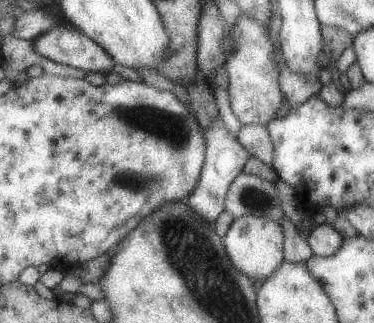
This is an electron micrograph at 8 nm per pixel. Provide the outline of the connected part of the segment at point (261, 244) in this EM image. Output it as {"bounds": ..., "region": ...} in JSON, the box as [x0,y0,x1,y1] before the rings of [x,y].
{"bounds":[222,215,285,281],"region":[[[249,215],[235,219],[222,241],[233,266],[253,281],[257,278],[267,280],[285,262],[282,226],[267,217]]]}

